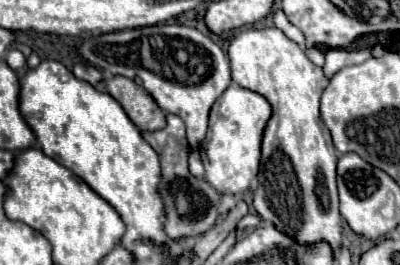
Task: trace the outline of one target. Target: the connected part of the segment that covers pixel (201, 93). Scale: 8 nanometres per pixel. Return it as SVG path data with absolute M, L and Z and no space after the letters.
M178 23L114 31L84 39L80 53L88 63L96 65L102 71L130 79L140 77L144 89L154 97L154 101L166 113L170 111L184 121L192 149L198 149L204 141L208 131L210 107L230 85L230 63L220 45L216 45L196 27Z

